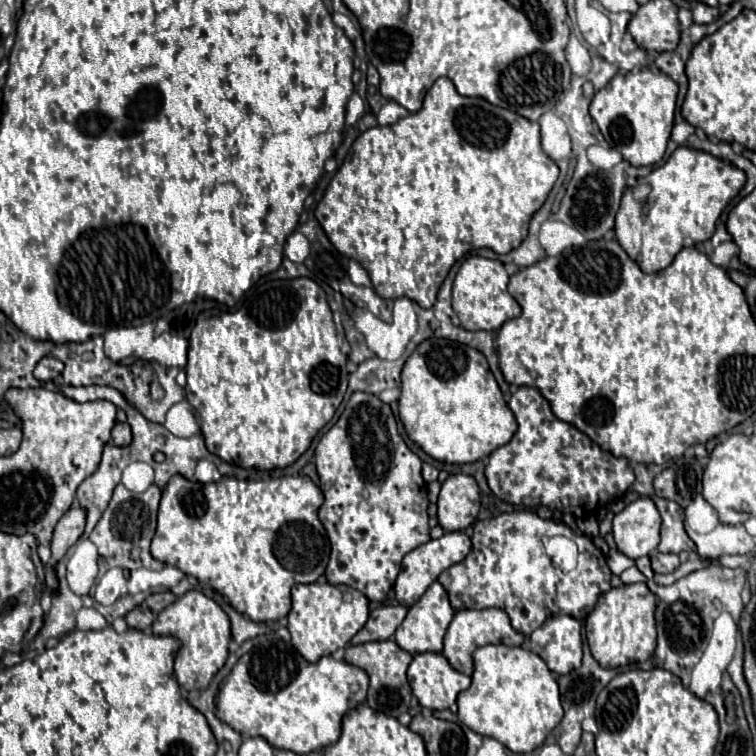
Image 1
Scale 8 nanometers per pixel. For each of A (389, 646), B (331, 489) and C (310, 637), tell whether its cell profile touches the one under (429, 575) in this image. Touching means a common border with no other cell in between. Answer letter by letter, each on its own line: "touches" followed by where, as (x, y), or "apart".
A: apart
B: touches (403, 558)
C: apart

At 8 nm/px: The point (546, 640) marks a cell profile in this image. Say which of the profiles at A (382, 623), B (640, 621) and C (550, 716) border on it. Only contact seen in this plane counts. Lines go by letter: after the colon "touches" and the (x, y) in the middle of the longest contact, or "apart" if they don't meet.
A: apart
B: touches (583, 633)
C: touches (542, 659)

